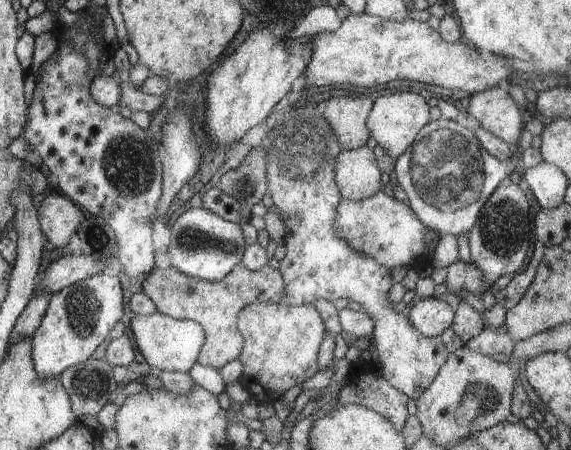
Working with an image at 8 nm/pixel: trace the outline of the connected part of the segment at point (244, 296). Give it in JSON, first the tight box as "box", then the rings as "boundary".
{"box":[143,265,285,370],"boundary":[[[238,265],[217,282],[193,278],[174,266],[152,269],[143,281],[143,292],[154,302],[157,311],[177,320],[198,322],[205,331],[205,342],[197,357],[197,363],[220,370],[244,351],[245,338],[236,329],[236,315],[248,304],[257,301],[282,302],[285,282],[280,270],[268,265],[257,270]]]}

